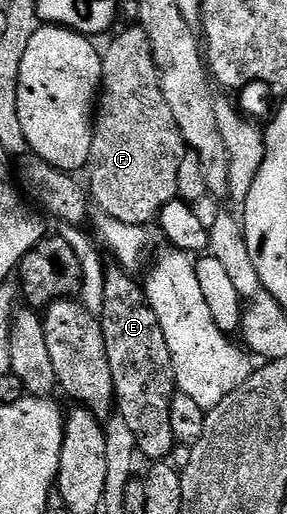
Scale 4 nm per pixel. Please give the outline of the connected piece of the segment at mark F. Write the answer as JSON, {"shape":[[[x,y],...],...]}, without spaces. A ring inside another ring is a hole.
{"shape":[[[133,26],[129,32],[124,32],[112,45],[102,52],[104,58],[104,82],[102,91],[98,97],[98,111],[94,116],[94,131],[92,134],[92,158],[90,161],[90,173],[92,172],[92,184],[90,183],[90,192],[94,197],[95,203],[100,203],[100,208],[104,211],[103,215],[109,220],[117,220],[118,222],[126,222],[127,224],[139,224],[148,226],[148,223],[155,221],[159,217],[160,212],[169,202],[180,196],[180,183],[178,182],[178,172],[182,170],[182,162],[184,161],[184,153],[186,145],[184,143],[184,135],[180,132],[179,125],[174,120],[174,114],[170,110],[170,106],[164,97],[164,91],[160,88],[160,71],[156,68],[156,58],[152,53],[152,46],[148,41],[148,35],[144,33],[143,28]]]}

